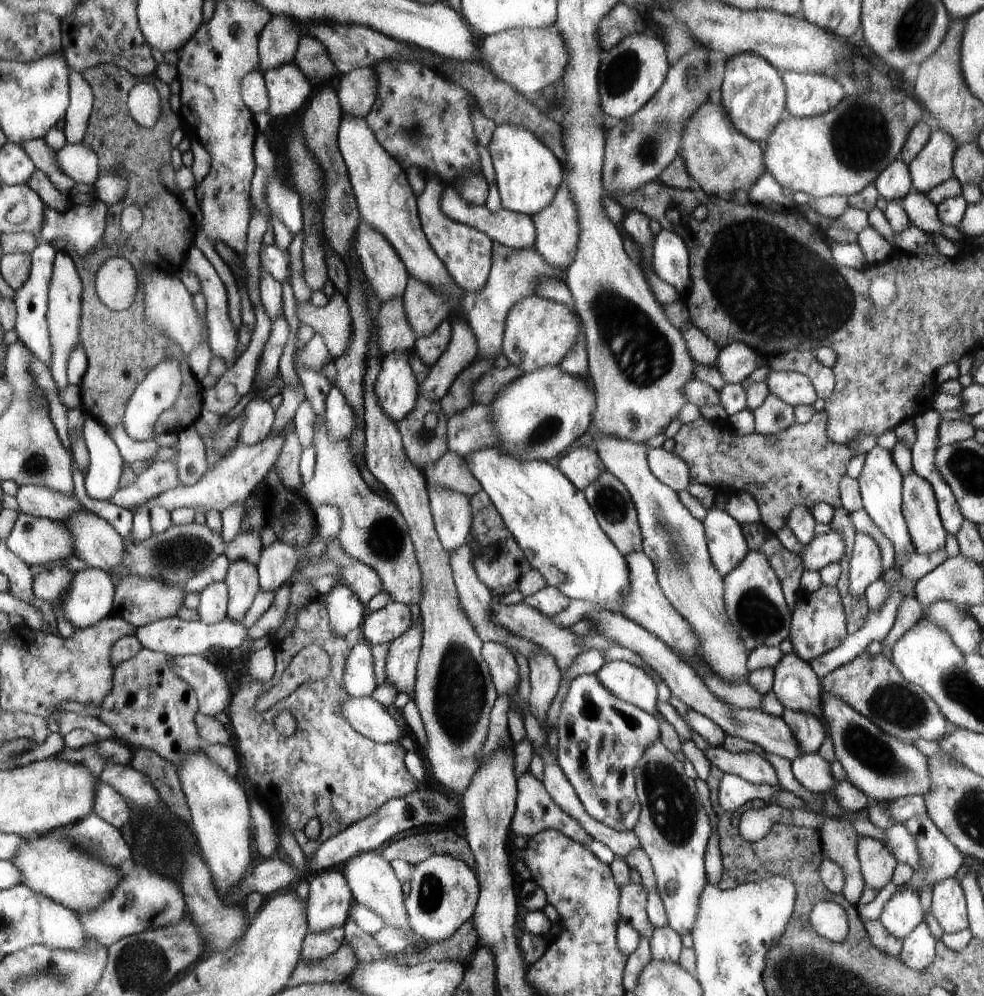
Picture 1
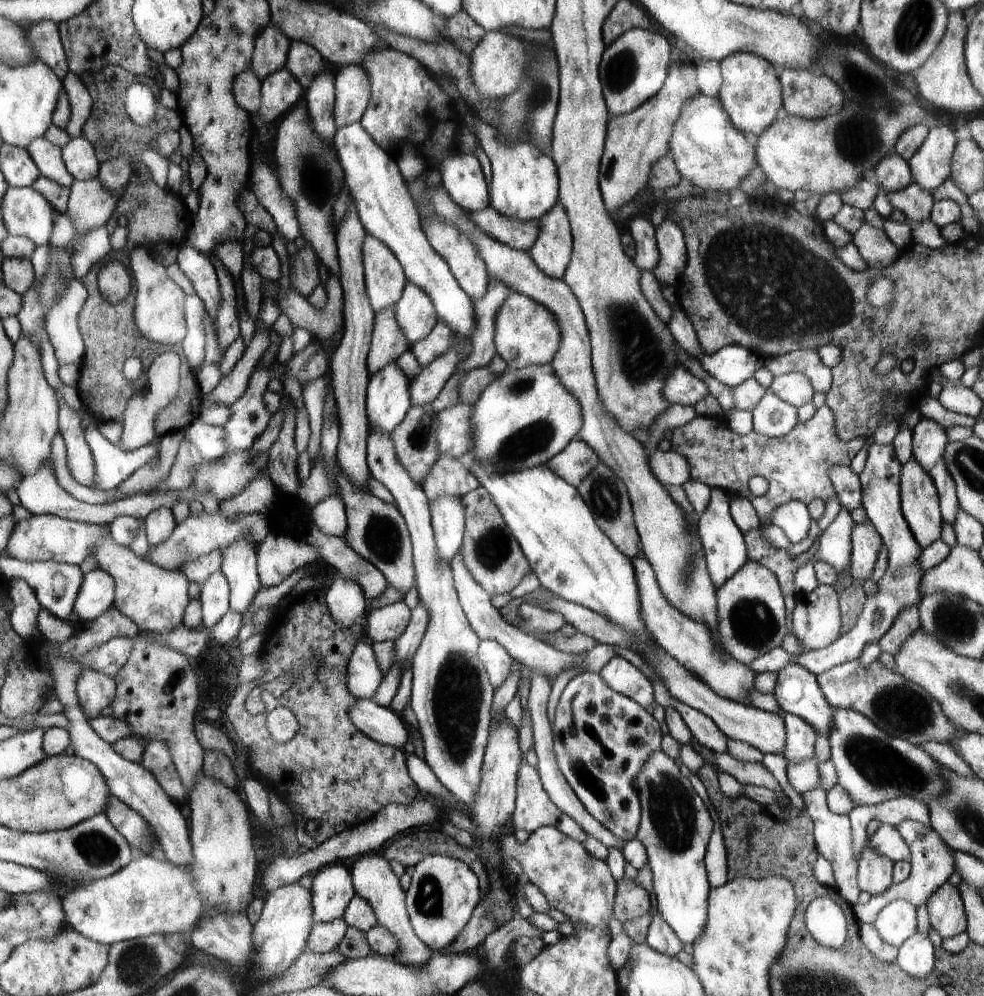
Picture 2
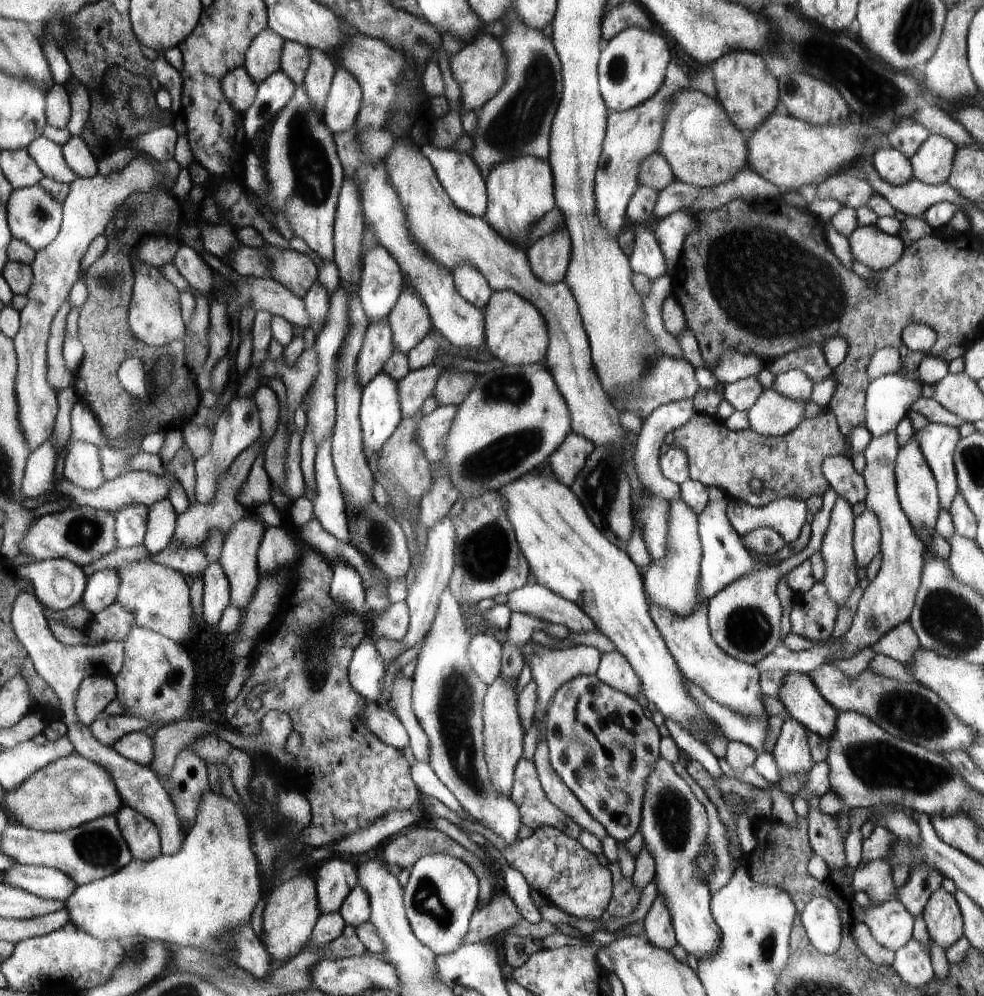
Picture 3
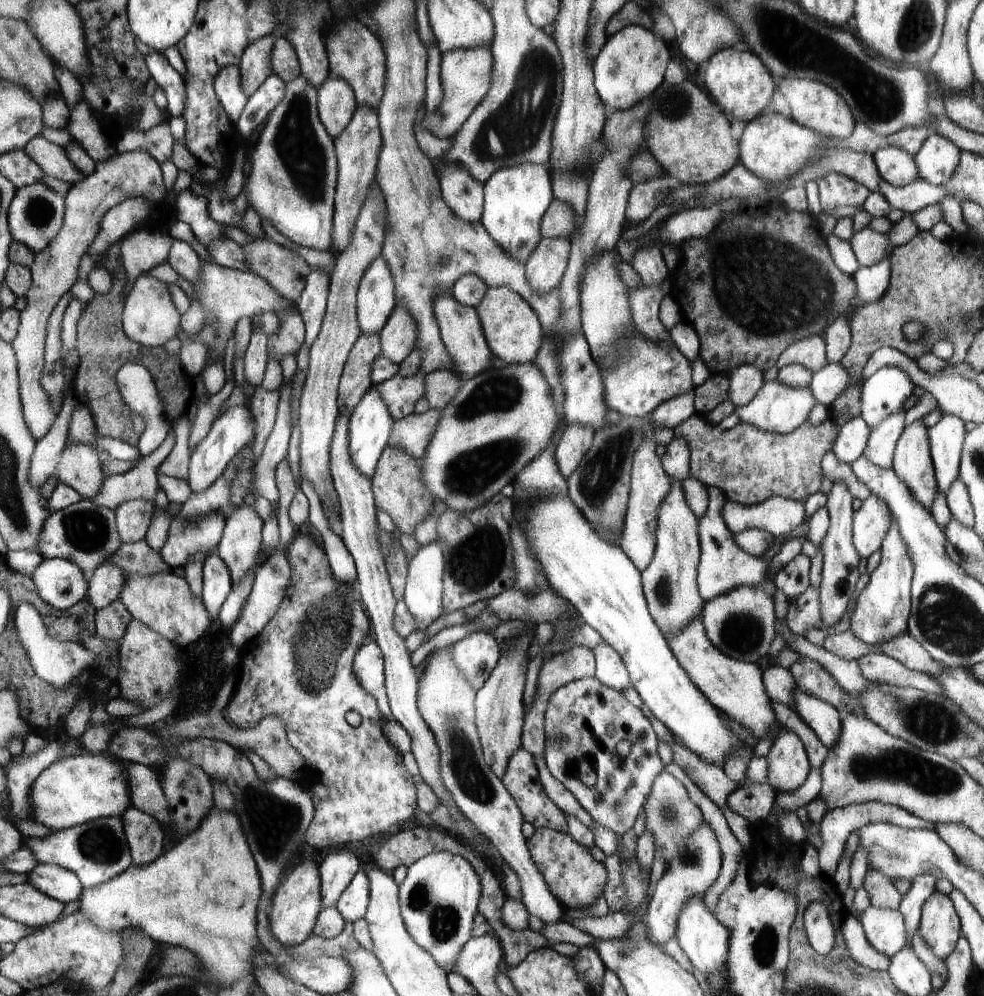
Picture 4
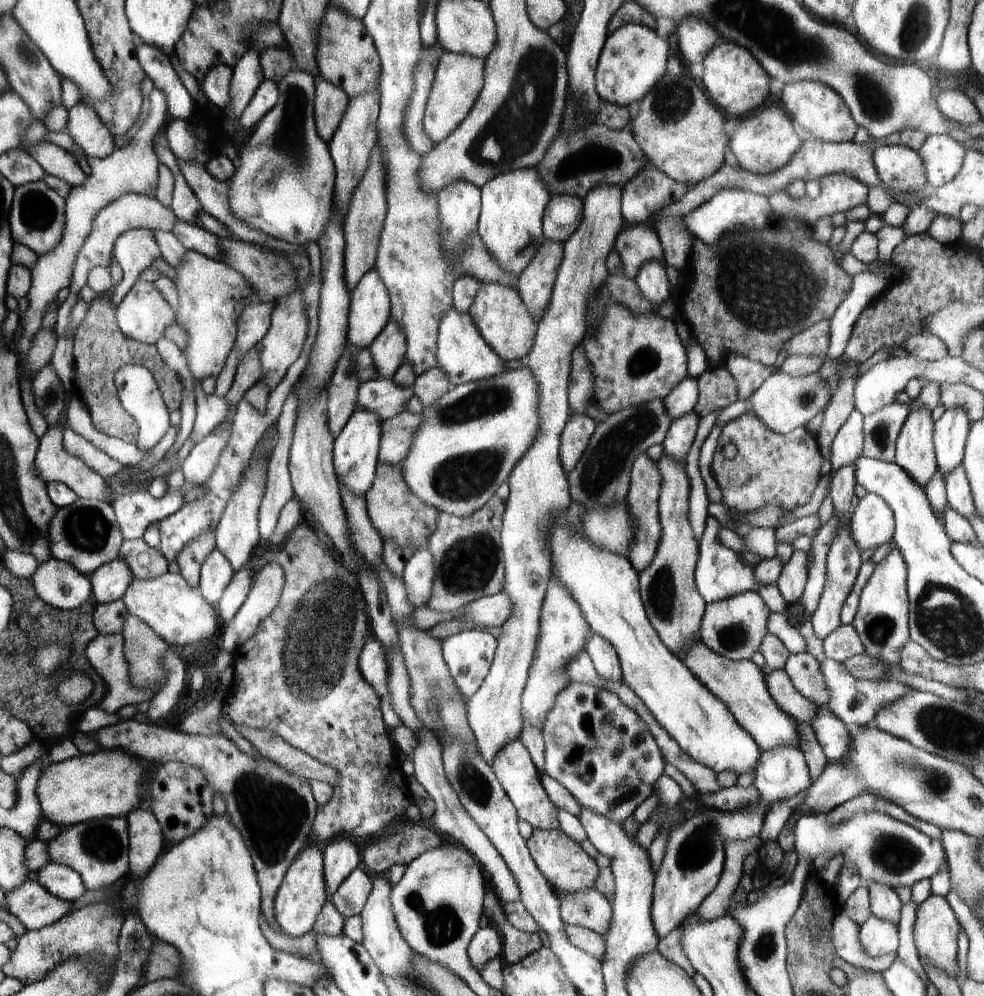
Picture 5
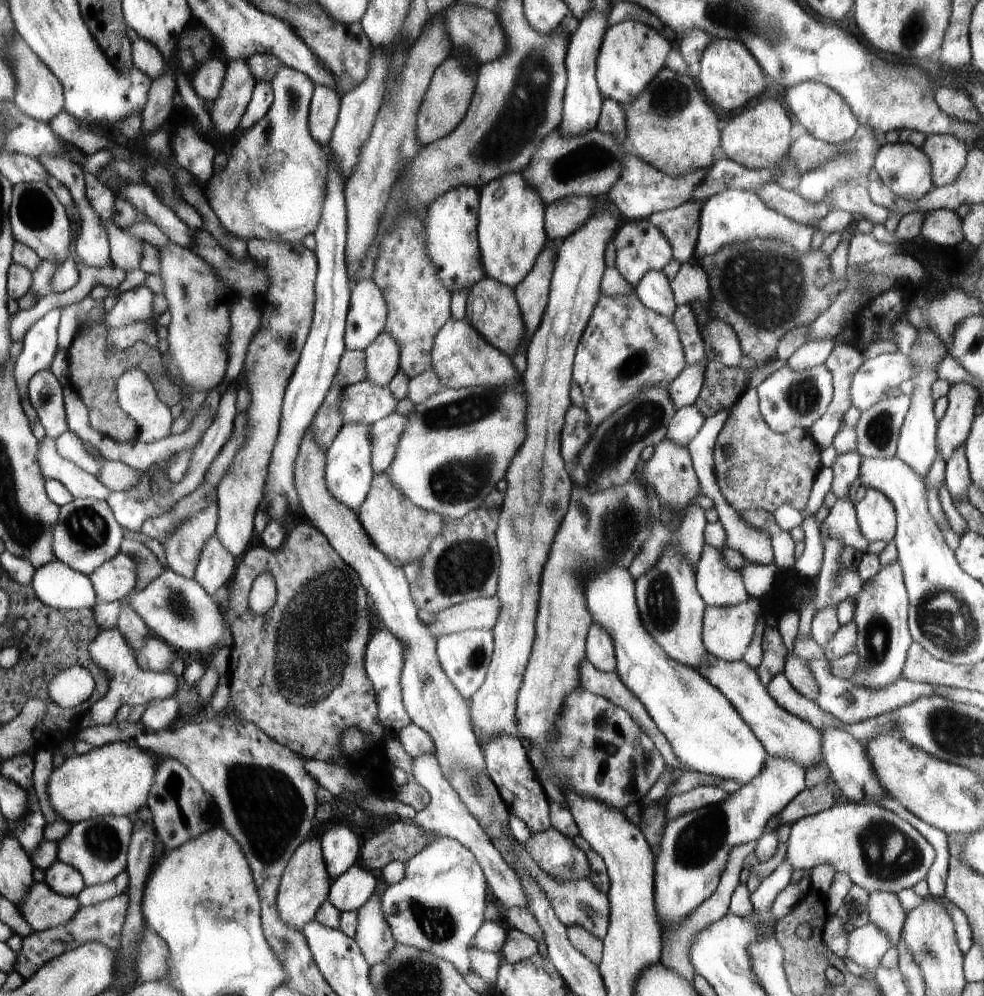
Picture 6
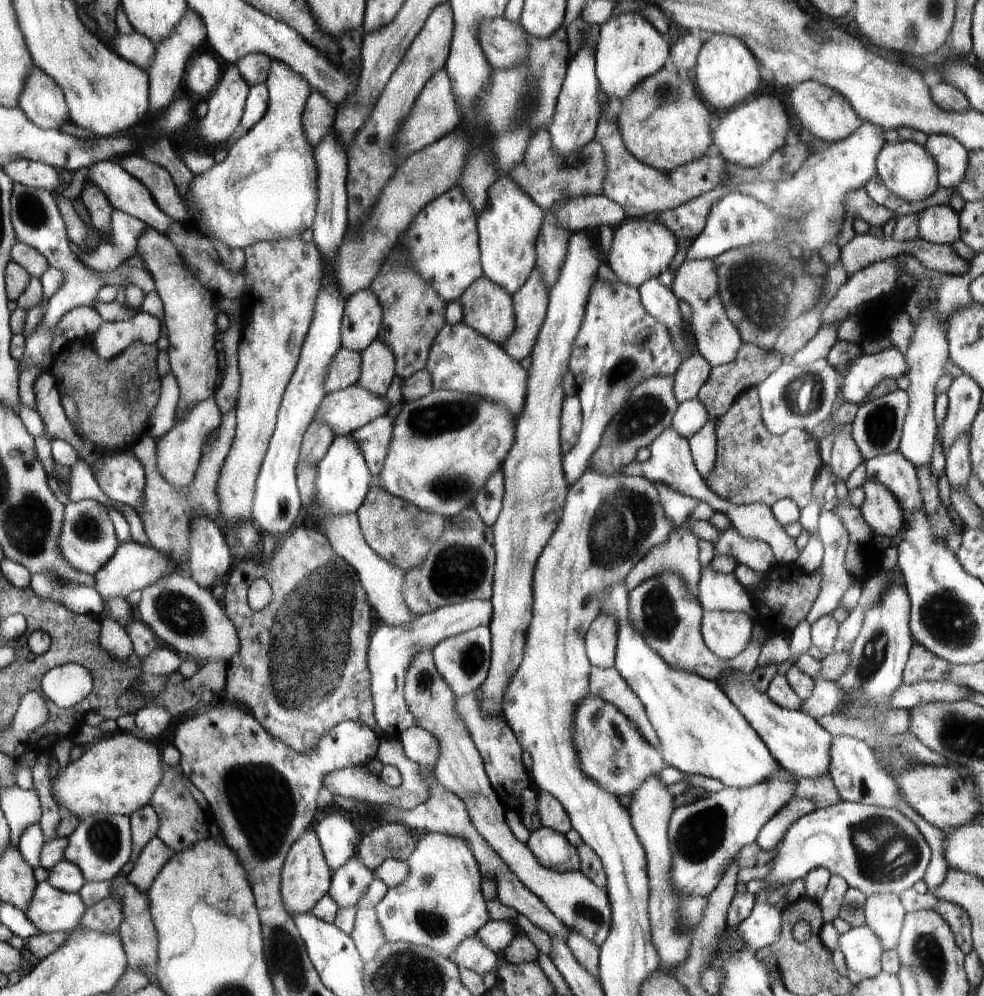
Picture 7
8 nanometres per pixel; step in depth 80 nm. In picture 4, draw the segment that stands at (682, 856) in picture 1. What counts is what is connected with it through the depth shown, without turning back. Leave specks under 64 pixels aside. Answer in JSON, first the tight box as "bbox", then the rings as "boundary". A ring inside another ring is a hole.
{"bbox":[643,766,731,976],"boundary":[[[663,766],[662,772],[652,782],[651,794],[643,810],[646,812],[645,829],[652,834],[654,847],[662,854],[666,866],[672,862],[672,858],[677,858],[690,834],[698,835],[702,832],[702,822],[705,822],[700,808],[690,800],[684,784],[674,778],[666,766]],[[694,896],[688,902],[684,902],[684,908],[680,910],[676,938],[680,944],[680,949],[688,956],[692,966],[703,975],[710,976],[726,964],[728,946],[731,940],[730,928],[719,922],[713,912],[706,908],[703,896]]]}

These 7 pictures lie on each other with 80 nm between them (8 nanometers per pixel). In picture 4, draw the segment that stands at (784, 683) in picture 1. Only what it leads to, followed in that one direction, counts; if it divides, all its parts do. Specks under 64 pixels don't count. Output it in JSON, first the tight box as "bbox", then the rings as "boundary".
{"bbox":[792,688,843,750],"boundary":[[[800,688],[794,690],[792,702],[798,716],[812,728],[818,740],[826,749],[834,750],[840,734],[843,733],[843,716],[830,704],[802,692]]]}

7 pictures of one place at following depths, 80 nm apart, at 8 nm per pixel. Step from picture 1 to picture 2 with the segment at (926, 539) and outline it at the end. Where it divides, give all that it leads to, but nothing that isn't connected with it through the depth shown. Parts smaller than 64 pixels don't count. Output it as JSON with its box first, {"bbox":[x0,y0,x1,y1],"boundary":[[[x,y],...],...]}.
{"bbox":[900,456,942,549],"boundary":[[[914,456],[904,464],[900,474],[902,486],[904,518],[924,549],[940,538],[942,516],[939,510],[937,489],[932,478],[920,468]]]}

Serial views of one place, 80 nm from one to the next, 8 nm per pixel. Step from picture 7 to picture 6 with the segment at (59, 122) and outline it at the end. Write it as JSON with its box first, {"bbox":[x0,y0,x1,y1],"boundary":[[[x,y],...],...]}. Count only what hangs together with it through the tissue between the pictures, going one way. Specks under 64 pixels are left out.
{"bbox":[5,33,64,124],"boundary":[[[18,33],[15,39],[10,41],[5,48],[7,60],[13,65],[13,70],[17,76],[15,101],[19,104],[21,110],[32,118],[51,124],[52,120],[64,109],[60,77],[54,74],[53,70],[30,48],[22,33]]]}

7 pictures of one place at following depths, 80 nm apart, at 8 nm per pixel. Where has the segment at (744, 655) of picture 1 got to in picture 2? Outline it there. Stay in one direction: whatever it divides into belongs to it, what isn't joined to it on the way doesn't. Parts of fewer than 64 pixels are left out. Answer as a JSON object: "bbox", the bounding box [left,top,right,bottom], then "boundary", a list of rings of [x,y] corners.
{"bbox":[407,176,728,654],"boundary":[[[422,176],[420,180],[416,180],[414,184],[412,184],[412,182],[407,182],[407,184],[408,190],[410,190],[410,194],[412,194],[412,200],[416,202],[416,208],[418,208],[418,214],[420,215],[422,225],[424,224],[424,214],[426,214],[426,210],[428,210],[428,208],[434,210],[444,222],[456,226],[460,232],[464,232],[464,234],[478,246],[478,252],[480,252],[480,256],[482,256],[482,260],[484,260],[484,264],[486,264],[486,268],[488,268],[488,276],[490,276],[489,280],[498,280],[498,282],[502,282],[504,286],[508,286],[512,292],[536,300],[536,302],[542,304],[542,306],[546,306],[546,308],[556,316],[556,320],[558,320],[558,324],[560,324],[560,350],[556,352],[556,358],[552,358],[550,365],[552,366],[552,370],[555,370],[556,376],[560,378],[560,384],[562,384],[562,386],[564,386],[564,388],[578,400],[578,404],[580,404],[580,410],[582,410],[582,428],[580,428],[580,433],[576,434],[575,438],[583,439],[584,442],[595,451],[595,454],[602,460],[602,462],[604,462],[604,464],[608,464],[608,466],[616,470],[616,476],[620,476],[620,480],[626,484],[627,490],[630,492],[631,504],[634,508],[635,524],[638,527],[642,556],[644,556],[646,560],[648,560],[648,563],[654,568],[656,578],[659,580],[659,586],[662,588],[661,591],[666,596],[668,603],[670,603],[671,606],[674,606],[676,610],[682,611],[688,618],[694,618],[696,622],[706,624],[708,630],[710,630],[710,634],[712,634],[712,640],[716,642],[716,646],[718,646],[722,652],[728,654],[728,650],[724,650],[724,646],[720,644],[720,638],[718,638],[719,610],[716,610],[716,590],[718,590],[718,588],[714,586],[714,582],[712,582],[712,578],[710,578],[710,574],[708,574],[708,570],[706,570],[704,548],[702,548],[700,538],[698,538],[698,526],[697,524],[692,526],[692,524],[686,520],[686,512],[674,502],[672,494],[668,494],[668,490],[666,490],[666,488],[660,484],[659,480],[656,479],[654,472],[651,471],[648,454],[646,454],[646,450],[644,450],[642,443],[626,432],[626,430],[622,430],[620,422],[616,422],[616,418],[612,418],[610,412],[604,410],[604,406],[602,406],[602,402],[600,402],[599,390],[596,387],[594,364],[591,362],[590,332],[587,328],[587,322],[584,318],[582,307],[579,305],[574,292],[562,279],[550,278],[550,276],[544,274],[543,271],[540,271],[539,268],[536,267],[534,260],[531,259],[529,252],[515,250],[502,242],[498,242],[498,240],[495,240],[492,236],[484,234],[484,232],[480,230],[480,226],[474,224],[474,222],[470,220],[470,216],[468,216],[458,204],[455,204],[452,201],[451,196],[447,194],[447,191],[443,186],[438,186],[438,190],[434,190],[434,192],[428,196],[428,200],[424,202],[424,200],[422,200],[424,190],[426,190],[424,176]]]}

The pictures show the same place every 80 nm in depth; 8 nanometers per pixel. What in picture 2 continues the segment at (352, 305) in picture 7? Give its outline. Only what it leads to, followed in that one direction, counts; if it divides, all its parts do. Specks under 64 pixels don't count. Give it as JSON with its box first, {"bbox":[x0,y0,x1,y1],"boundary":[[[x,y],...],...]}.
{"bbox":[363,235,407,314],"boundary":[[[368,235],[363,244],[366,298],[376,314],[395,307],[407,287],[403,266],[386,244]]]}

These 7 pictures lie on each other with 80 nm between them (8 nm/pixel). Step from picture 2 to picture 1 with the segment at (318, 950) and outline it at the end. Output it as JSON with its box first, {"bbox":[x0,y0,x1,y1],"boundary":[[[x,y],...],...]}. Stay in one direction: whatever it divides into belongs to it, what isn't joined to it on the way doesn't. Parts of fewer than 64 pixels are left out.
{"bbox":[302,928,345,962],"boundary":[[[334,928],[332,932],[308,932],[303,944],[302,961],[321,962],[336,953],[345,942],[345,928]]]}

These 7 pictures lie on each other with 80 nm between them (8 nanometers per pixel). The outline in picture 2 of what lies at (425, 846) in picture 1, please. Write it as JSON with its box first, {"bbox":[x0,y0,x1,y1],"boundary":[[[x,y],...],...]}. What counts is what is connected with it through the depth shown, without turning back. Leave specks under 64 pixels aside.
{"bbox":[384,832,490,896],"boundary":[[[418,832],[398,836],[384,848],[388,862],[400,862],[404,868],[413,868],[426,855],[444,855],[467,864],[479,878],[480,891],[483,896],[489,894],[490,880],[484,862],[474,850],[462,846],[442,832]]]}

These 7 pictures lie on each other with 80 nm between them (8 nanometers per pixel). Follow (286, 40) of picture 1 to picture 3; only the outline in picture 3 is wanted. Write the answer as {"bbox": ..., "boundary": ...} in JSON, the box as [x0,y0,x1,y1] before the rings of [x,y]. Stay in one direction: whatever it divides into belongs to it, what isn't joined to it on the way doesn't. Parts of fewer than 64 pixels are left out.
{"bbox":[243,26,284,87],"boundary":[[[270,26],[251,43],[243,68],[257,87],[282,69],[283,45],[284,40]]]}

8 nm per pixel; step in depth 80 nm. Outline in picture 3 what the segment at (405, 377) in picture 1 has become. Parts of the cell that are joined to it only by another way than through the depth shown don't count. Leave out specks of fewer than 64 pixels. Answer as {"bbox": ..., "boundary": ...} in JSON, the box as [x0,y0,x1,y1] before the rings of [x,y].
{"bbox":[360,371,402,462],"boundary":[[[381,371],[363,388],[360,396],[360,424],[366,462],[383,448],[402,421],[396,382]]]}

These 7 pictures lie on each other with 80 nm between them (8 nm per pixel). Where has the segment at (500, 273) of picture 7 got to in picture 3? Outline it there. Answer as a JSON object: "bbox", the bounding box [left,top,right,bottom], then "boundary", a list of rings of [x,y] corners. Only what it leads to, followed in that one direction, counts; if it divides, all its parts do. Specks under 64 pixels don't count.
{"bbox":[485,156,557,249],"boundary":[[[520,156],[503,165],[495,166],[487,176],[488,205],[485,219],[488,226],[509,243],[526,249],[532,243],[531,231],[538,220],[557,206],[551,164],[534,156]]]}

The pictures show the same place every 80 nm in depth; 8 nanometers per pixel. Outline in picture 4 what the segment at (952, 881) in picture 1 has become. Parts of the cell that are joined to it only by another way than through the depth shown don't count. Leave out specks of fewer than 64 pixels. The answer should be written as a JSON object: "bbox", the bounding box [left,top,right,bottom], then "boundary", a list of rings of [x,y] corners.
{"bbox":[918,890,962,961],"boundary":[[[935,890],[922,906],[918,931],[936,958],[944,961],[954,952],[962,935],[962,923],[950,896]]]}

